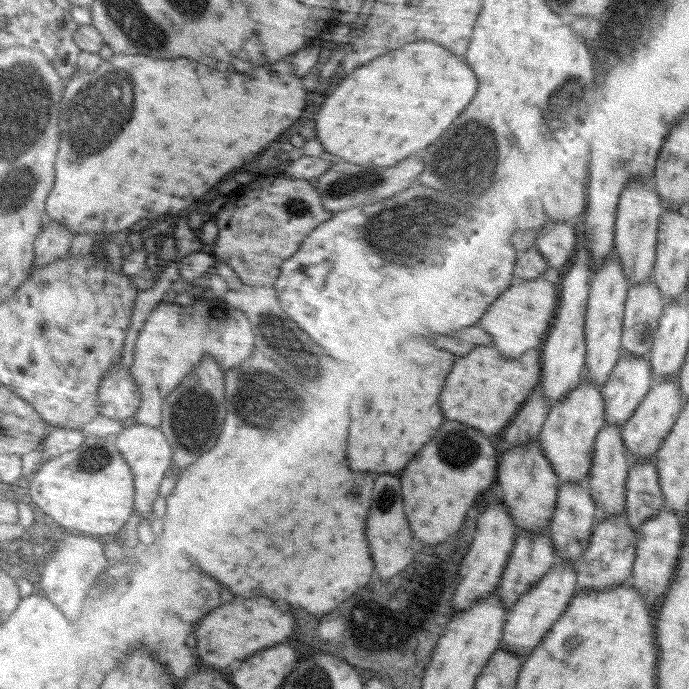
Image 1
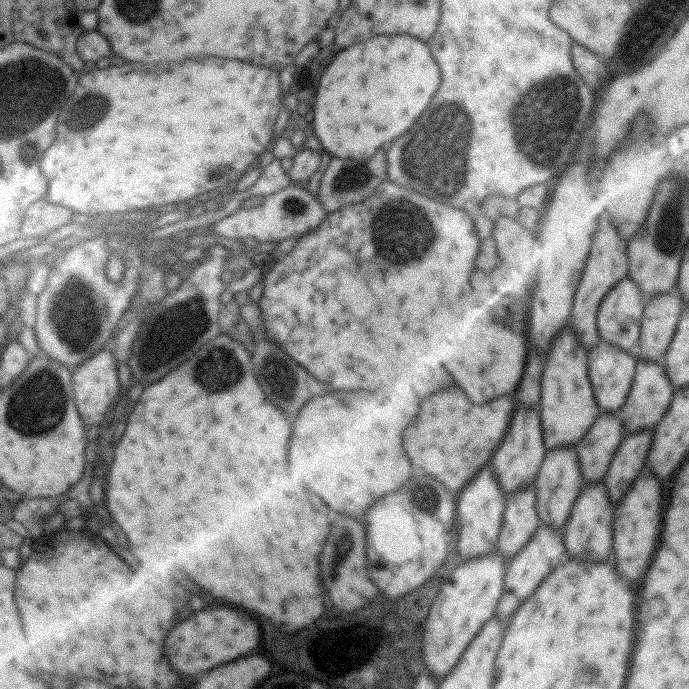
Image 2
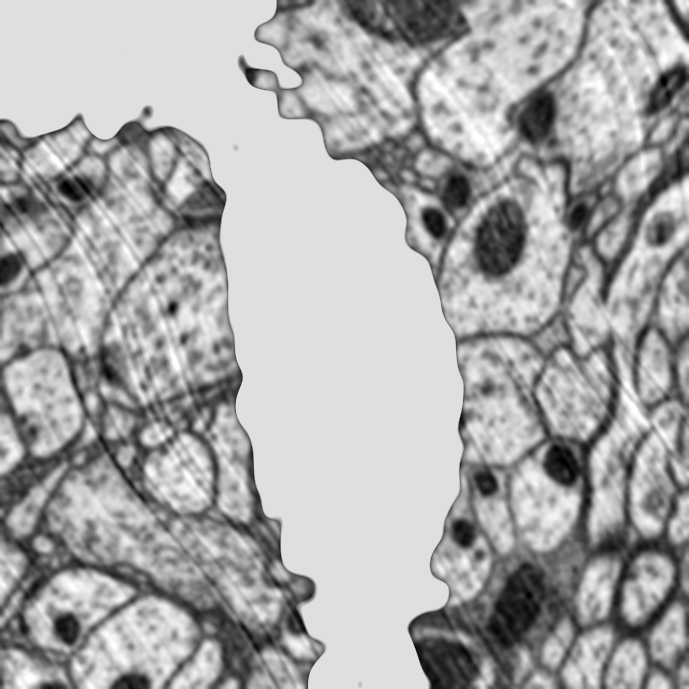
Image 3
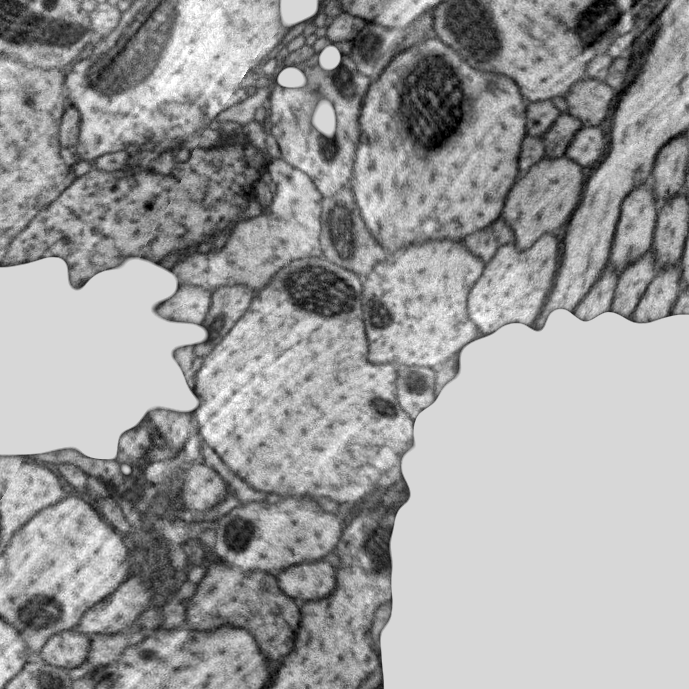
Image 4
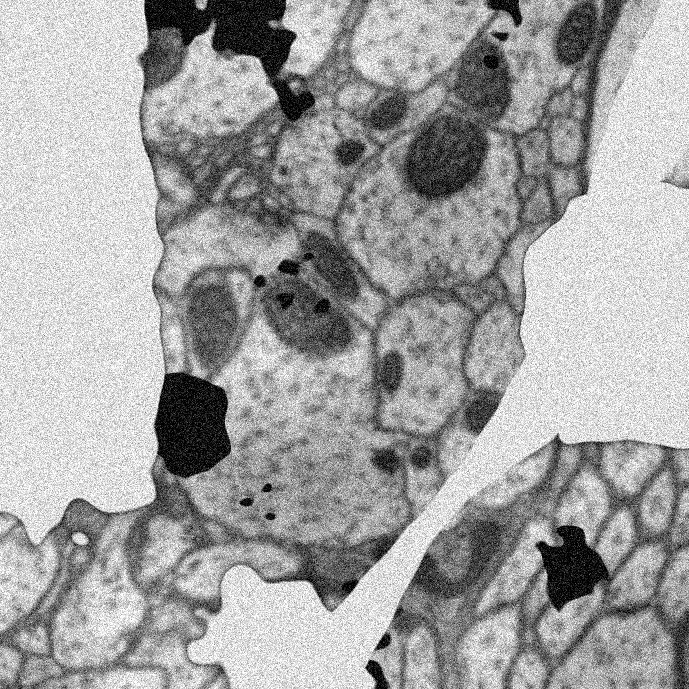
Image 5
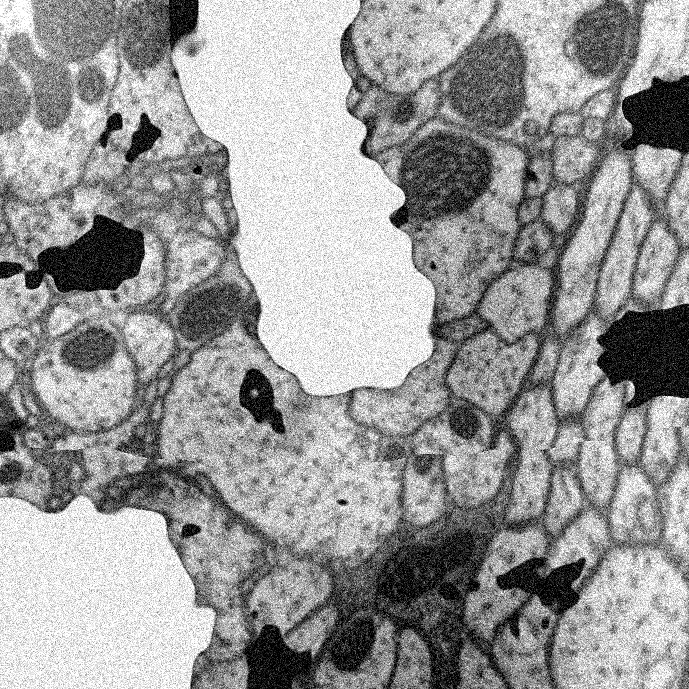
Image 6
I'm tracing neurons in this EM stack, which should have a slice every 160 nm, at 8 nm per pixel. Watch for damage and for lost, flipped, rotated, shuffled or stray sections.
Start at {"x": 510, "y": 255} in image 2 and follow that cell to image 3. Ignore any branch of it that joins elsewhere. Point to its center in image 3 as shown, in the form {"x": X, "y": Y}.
{"x": 641, "y": 171}

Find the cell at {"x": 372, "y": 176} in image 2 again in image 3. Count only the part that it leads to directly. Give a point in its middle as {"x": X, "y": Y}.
{"x": 458, "y": 190}

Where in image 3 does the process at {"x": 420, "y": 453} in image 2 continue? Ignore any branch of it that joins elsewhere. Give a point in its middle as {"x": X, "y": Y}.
{"x": 573, "y": 396}

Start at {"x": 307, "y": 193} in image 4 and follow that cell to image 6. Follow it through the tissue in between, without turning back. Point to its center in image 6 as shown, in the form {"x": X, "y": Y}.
{"x": 191, "y": 260}

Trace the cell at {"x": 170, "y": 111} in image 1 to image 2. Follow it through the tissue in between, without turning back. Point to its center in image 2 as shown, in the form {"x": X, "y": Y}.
{"x": 148, "y": 135}

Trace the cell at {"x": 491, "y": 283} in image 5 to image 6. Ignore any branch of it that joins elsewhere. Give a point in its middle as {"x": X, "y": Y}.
{"x": 457, "y": 332}

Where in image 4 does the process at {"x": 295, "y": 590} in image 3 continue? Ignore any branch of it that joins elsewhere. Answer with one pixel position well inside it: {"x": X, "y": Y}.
{"x": 202, "y": 487}

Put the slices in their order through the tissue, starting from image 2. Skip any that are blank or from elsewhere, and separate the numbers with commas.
2, 6, 1, 5, 4, 3

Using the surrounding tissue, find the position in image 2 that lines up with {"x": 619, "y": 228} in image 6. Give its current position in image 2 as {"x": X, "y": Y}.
{"x": 579, "y": 296}

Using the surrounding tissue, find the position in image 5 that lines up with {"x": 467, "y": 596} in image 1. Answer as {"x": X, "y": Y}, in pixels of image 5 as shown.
{"x": 517, "y": 566}

